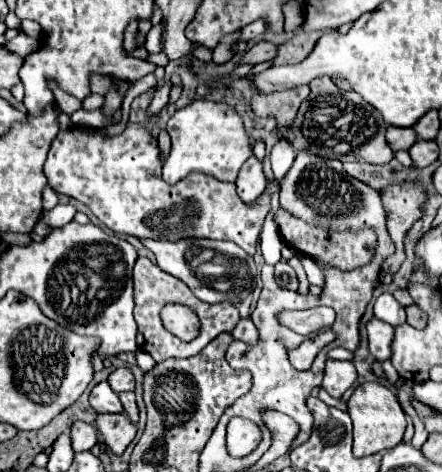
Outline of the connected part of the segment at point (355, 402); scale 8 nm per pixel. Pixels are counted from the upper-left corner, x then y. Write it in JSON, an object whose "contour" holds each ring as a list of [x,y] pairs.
{"contour":[[[380,382],[358,384],[348,400],[348,414],[354,424],[354,456],[368,456],[382,450],[390,450],[402,442],[406,430],[406,414],[396,398],[396,394]]]}

